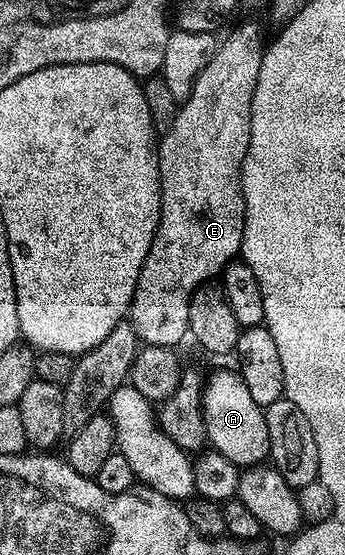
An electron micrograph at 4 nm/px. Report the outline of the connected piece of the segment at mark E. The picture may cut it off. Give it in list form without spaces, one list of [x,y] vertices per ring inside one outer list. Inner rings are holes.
[[[246,21],[243,25],[238,25],[225,38],[221,38],[216,55],[212,55],[212,63],[200,71],[196,83],[192,87],[192,95],[187,101],[181,102],[178,114],[172,129],[160,137],[162,146],[157,146],[156,156],[158,159],[158,184],[160,186],[160,223],[156,227],[156,235],[152,239],[152,247],[144,259],[144,267],[140,271],[140,279],[136,283],[134,298],[130,304],[128,320],[134,326],[136,335],[142,345],[169,345],[178,347],[182,340],[187,340],[190,332],[188,323],[188,307],[190,297],[201,285],[207,284],[211,279],[217,278],[225,269],[229,261],[235,260],[242,251],[242,236],[244,235],[244,223],[246,222],[246,204],[242,194],[242,164],[244,155],[248,151],[248,139],[250,138],[250,128],[252,127],[252,103],[256,100],[256,94],[260,89],[262,79],[262,57],[266,53],[267,38],[262,38],[262,29],[254,21]]]

